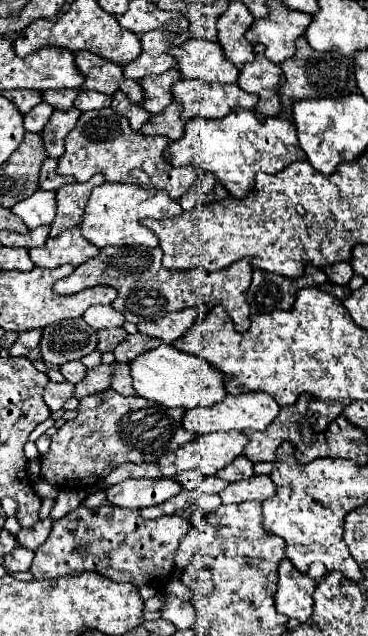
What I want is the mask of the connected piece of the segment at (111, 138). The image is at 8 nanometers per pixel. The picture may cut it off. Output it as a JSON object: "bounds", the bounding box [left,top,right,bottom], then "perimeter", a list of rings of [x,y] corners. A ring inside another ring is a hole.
{"bounds":[57,107,197,199],"perimeter":[[[111,107],[101,111],[81,113],[75,129],[65,137],[65,153],[59,157],[57,173],[73,175],[77,181],[89,181],[95,173],[103,173],[113,183],[137,183],[141,187],[165,189],[173,199],[181,199],[197,179],[195,167],[173,167],[165,161],[163,149],[169,145],[167,137],[149,137],[131,131],[127,117],[115,113]]]}

